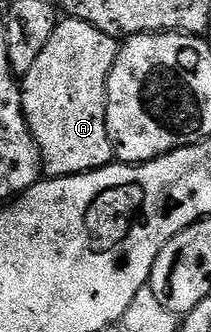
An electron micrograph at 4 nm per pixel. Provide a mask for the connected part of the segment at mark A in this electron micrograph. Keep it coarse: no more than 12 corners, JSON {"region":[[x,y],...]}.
{"region":[[58,20],[20,82],[49,177],[114,160],[119,41]]}

